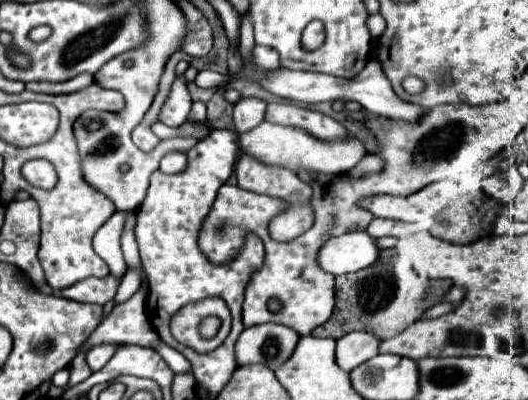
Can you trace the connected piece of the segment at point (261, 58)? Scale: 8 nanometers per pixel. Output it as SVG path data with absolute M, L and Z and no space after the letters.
M254 46L254 62L260 66L260 68L276 68L280 66L278 62L278 52L272 50L272 48L266 48L266 46Z

